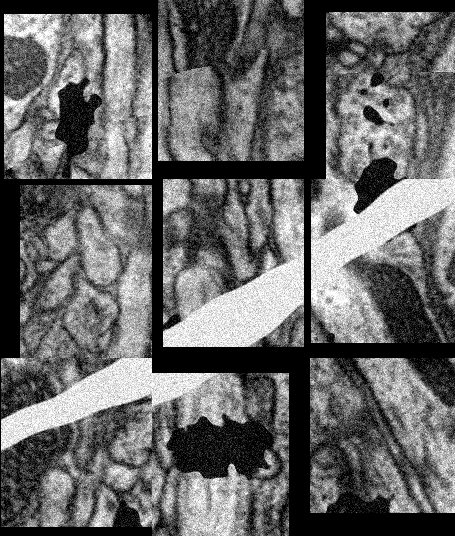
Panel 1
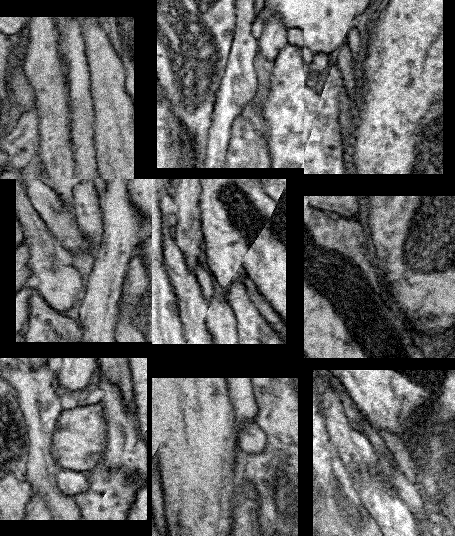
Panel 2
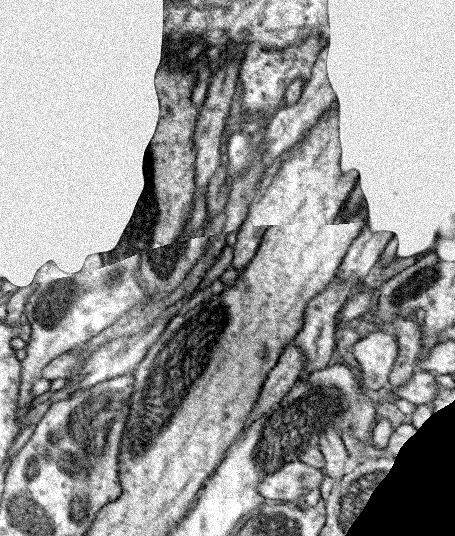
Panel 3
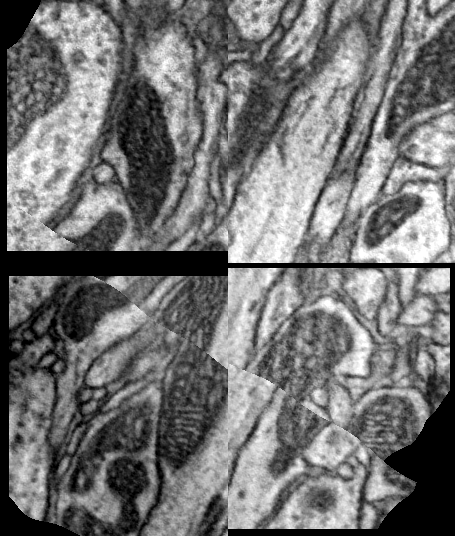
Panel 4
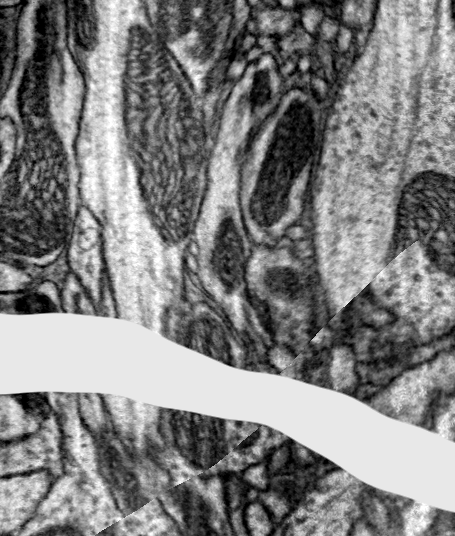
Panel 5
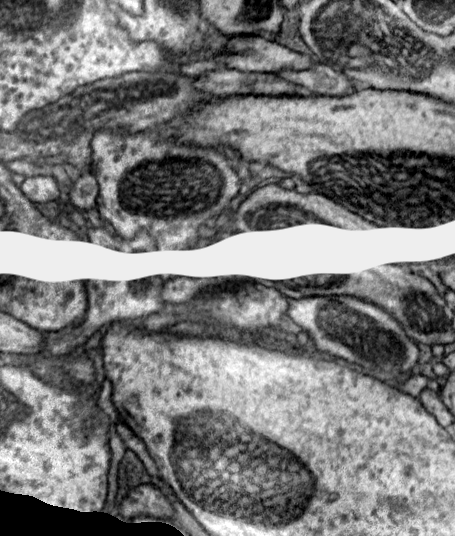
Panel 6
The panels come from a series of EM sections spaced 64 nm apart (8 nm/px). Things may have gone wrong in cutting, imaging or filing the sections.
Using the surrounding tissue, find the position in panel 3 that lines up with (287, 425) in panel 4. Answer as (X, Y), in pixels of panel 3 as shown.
(256, 458)

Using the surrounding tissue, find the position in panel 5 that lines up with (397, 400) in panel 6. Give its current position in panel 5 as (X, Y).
(336, 116)

